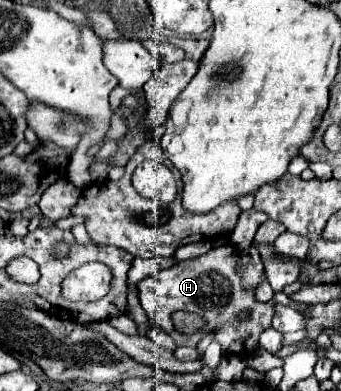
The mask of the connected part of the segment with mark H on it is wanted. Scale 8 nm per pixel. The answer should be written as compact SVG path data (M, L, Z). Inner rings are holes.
M220 245L200 257L180 261L164 271L158 271L154 277L150 275L142 279L138 283L138 297L152 325L166 331L176 341L176 345L196 345L203 337L205 329L202 333L186 337L174 331L174 325L170 319L170 315L178 309L194 311L194 313L200 313L200 316L204 317L207 322L209 321L208 331L214 333L224 353L232 353L230 345L242 345L242 357L252 357L252 353L258 349L260 335L272 327L270 321L274 317L276 301L274 299L266 303L256 301L256 293L252 289L242 287L242 277L238 275L240 259L242 259L242 253L234 245ZM242 309L252 311L250 319L238 325L230 323L232 317Z

